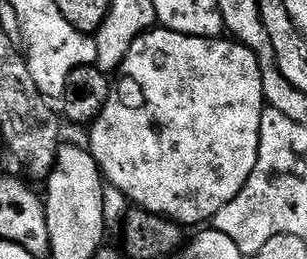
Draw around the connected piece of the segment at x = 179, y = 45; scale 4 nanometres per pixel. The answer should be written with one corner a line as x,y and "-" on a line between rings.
152,29
141,37
137,37
137,41
133,41
133,45
129,45
123,63
119,66
117,78
113,83
114,101
108,101
105,109
101,109
101,113
89,127
89,131
91,131
89,150
91,156
97,161
104,180
108,184
116,186
124,194
128,204
147,211
149,214
166,216
180,225
187,225
187,223
203,225
214,220
215,214
225,205
229,205
229,201
233,201
233,197
237,197
237,193
241,193
245,181
249,181
249,177
253,173
253,165
257,165
261,117
265,110
263,82
257,57
248,47
227,37
206,39
205,37
182,35
166,29

